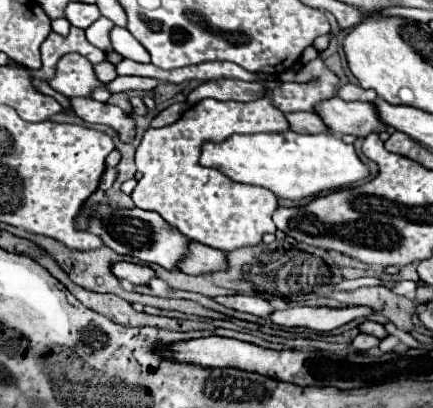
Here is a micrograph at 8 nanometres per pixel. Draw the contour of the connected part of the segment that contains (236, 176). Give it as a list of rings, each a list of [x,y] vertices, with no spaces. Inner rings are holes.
[[[256,133],[232,135],[222,143],[206,141],[200,155],[202,167],[212,167],[232,181],[270,189],[284,199],[316,197],[324,191],[342,189],[368,177],[368,167],[358,159],[354,145],[346,145],[334,133],[300,135],[300,133]]]

